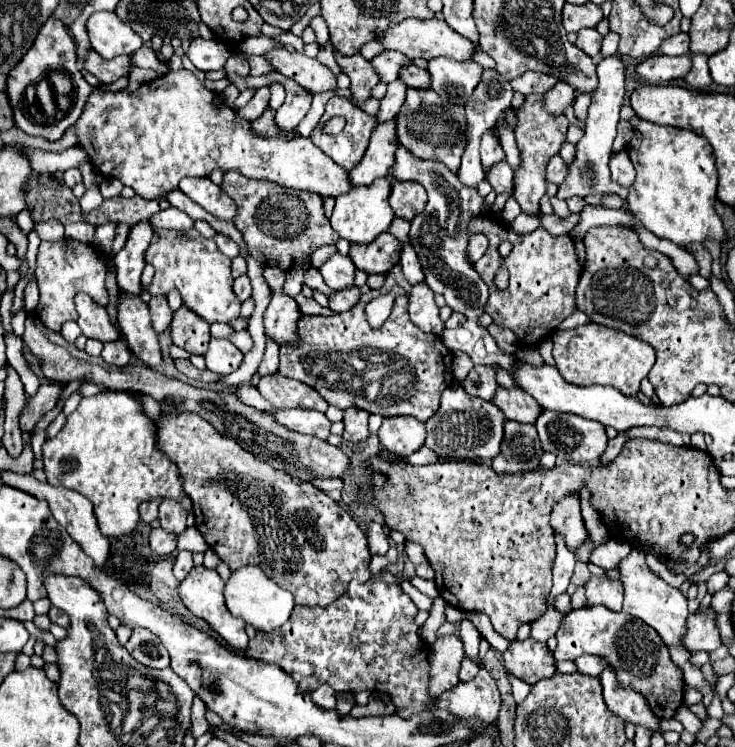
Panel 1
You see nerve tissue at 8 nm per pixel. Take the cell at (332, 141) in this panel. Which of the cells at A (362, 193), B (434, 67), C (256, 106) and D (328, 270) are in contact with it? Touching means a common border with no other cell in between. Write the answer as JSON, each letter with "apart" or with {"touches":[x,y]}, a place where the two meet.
{"A":"apart","B":"apart","C":"apart","D":"apart"}

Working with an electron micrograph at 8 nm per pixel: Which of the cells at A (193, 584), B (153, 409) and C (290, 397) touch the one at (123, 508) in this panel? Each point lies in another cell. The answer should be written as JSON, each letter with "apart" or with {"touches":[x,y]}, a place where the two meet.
{"A":"apart","B":{"touches":[143,408]},"C":"apart"}

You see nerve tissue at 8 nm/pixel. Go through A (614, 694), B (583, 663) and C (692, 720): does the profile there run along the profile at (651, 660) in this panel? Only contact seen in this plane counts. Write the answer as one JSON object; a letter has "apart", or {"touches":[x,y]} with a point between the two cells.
{"A":{"touches":[634,690]},"B":{"touches":[593,654]},"C":{"touches":[676,710]}}

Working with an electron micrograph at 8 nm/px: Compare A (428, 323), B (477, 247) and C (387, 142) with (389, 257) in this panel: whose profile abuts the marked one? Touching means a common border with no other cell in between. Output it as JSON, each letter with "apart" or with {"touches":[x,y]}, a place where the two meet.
{"A":"apart","B":"apart","C":"apart"}

